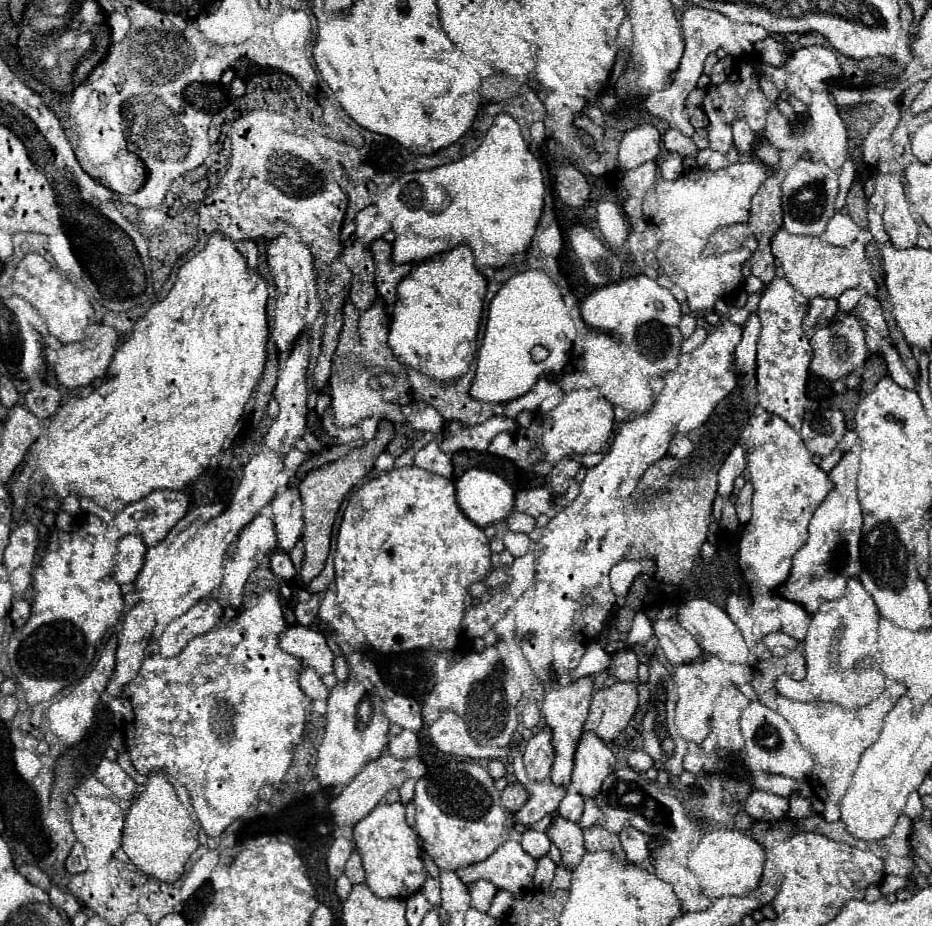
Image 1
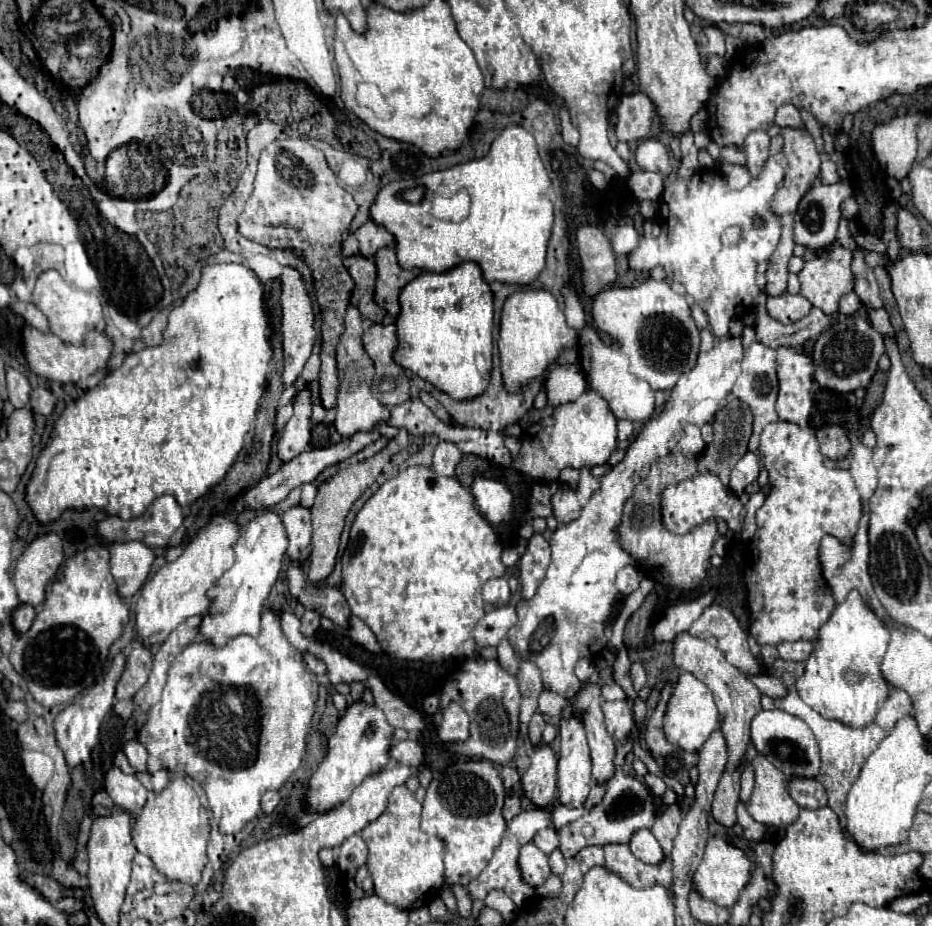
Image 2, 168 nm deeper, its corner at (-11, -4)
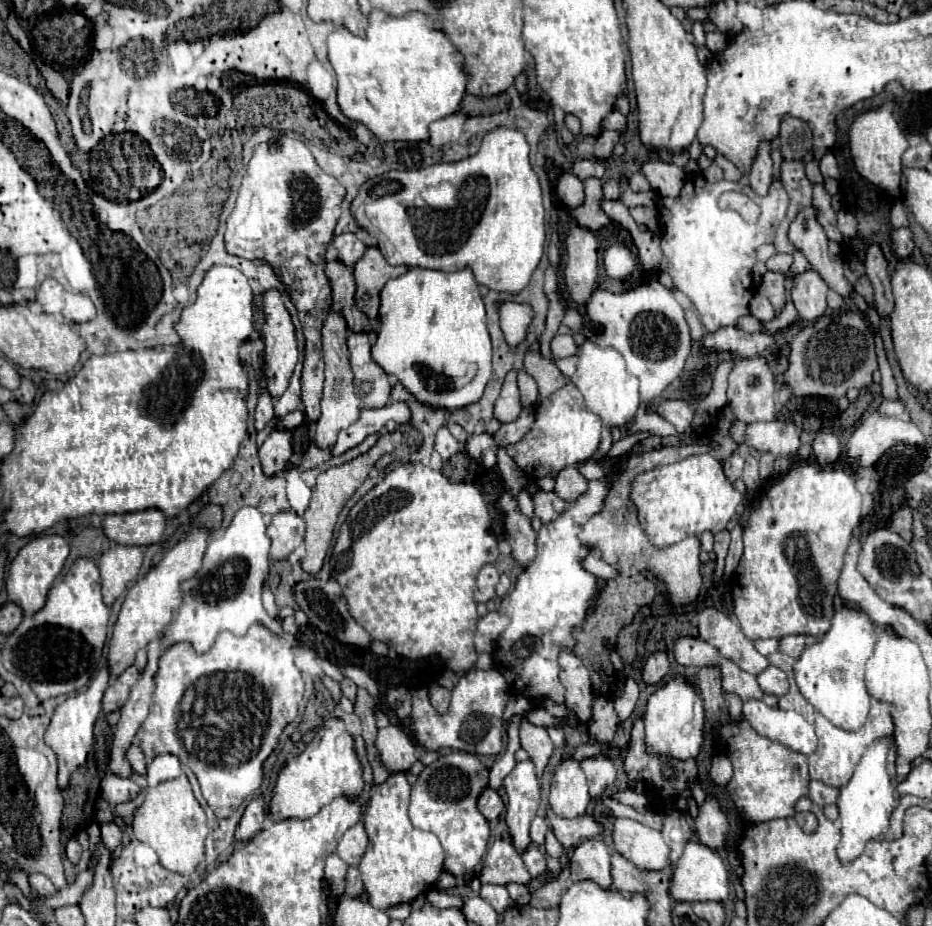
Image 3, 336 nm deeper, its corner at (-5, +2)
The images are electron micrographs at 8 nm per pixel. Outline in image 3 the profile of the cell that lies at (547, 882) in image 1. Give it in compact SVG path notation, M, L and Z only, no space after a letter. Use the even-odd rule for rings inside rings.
M548 831L546 833L546 853L550 855L550 857L554 857L554 859L560 859L560 855L562 855L562 847L560 847L560 843L558 843L558 839L554 837L554 833L552 831Z

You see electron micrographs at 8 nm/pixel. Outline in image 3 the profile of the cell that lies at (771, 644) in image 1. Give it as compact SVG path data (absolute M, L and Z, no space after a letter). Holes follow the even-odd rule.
M788 635L788 637L782 637L780 639L780 651L798 659L804 651L804 647L808 647L810 643L816 643L818 637L812 637L812 635Z

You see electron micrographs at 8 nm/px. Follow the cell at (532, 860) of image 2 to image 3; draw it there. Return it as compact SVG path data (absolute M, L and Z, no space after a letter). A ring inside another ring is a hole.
M534 843L526 847L526 851L522 853L522 861L532 877L540 877L542 873L546 873L546 857Z

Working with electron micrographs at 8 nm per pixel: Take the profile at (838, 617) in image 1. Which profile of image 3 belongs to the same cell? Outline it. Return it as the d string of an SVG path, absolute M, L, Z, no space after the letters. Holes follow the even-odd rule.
M840 605L834 611L828 633L818 643L806 647L802 657L794 665L796 685L800 693L840 729L858 731L858 727L866 723L872 697L864 683L864 669L866 661L874 653L876 641L876 627L874 623L870 623L868 615L848 605Z

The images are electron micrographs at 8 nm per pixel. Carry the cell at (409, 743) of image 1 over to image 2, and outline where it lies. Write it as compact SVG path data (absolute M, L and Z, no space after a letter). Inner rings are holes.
M396 741L390 747L390 757L394 757L398 763L408 765L408 767L418 767L422 763L422 747L418 741Z

